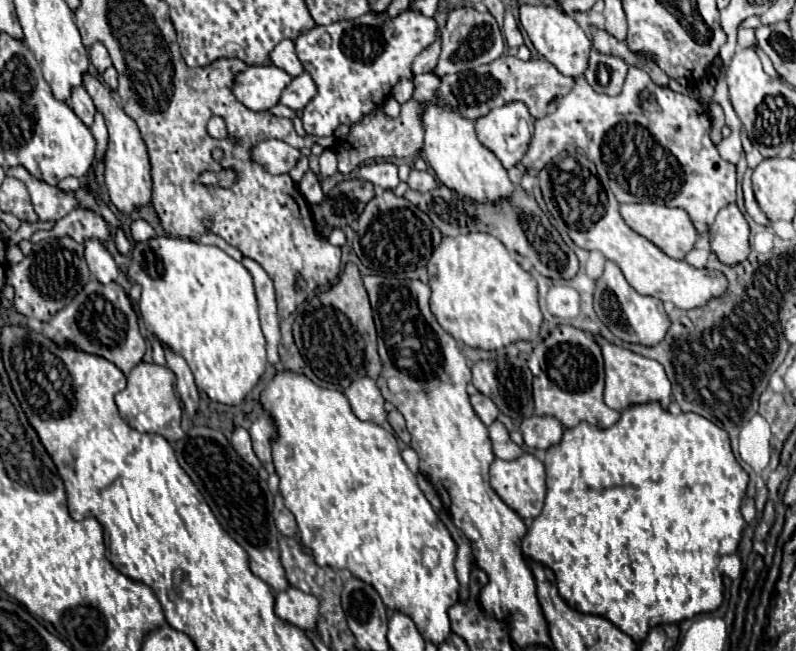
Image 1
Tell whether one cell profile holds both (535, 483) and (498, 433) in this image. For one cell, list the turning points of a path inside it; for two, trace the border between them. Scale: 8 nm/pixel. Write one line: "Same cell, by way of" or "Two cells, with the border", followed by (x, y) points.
Two cells, with the border (496, 458), (504, 459), (505, 461), (514, 461), (515, 459), (517, 459), (517, 457), (520, 457), (525, 452), (525, 450)

